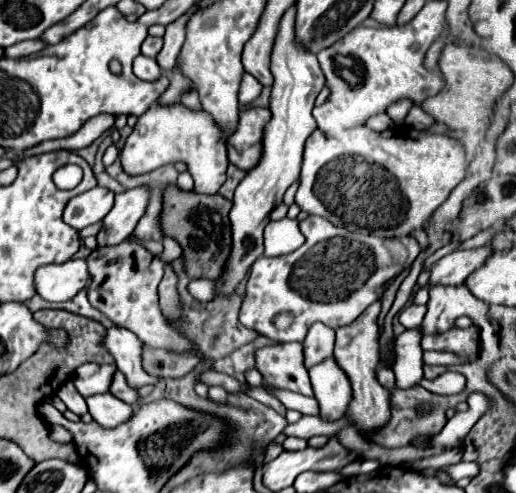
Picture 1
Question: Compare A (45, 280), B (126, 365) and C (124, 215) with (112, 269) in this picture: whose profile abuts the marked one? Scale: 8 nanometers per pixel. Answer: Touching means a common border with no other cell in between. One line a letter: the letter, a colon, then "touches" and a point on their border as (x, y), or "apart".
A: touches (88, 271)
B: touches (132, 331)
C: touches (114, 244)

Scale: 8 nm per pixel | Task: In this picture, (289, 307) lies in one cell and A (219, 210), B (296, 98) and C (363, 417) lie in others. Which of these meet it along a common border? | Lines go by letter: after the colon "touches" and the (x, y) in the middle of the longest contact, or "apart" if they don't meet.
A: apart
B: touches (254, 262)
C: touches (359, 315)

